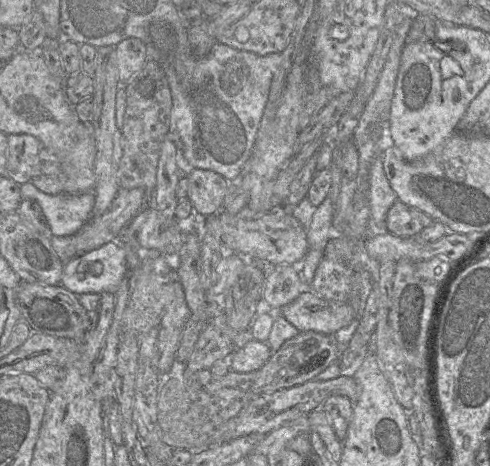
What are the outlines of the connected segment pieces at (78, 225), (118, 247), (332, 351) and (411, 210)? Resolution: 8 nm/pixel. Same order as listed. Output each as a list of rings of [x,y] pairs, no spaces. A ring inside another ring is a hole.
[[[31,181],[22,187],[22,198],[36,201],[54,236],[78,232],[91,218],[95,198],[92,192],[57,195],[46,194]]]
[[[109,242],[65,262],[60,285],[76,295],[85,293],[116,294],[128,274],[124,246],[117,242]]]
[[[302,331],[285,341],[277,351],[272,352],[267,362],[254,372],[255,379],[250,388],[251,395],[272,393],[314,380],[328,366],[336,362],[340,355],[340,343],[337,342],[335,335]]]
[[[398,200],[387,213],[385,228],[396,236],[417,237],[433,221],[427,214]]]

